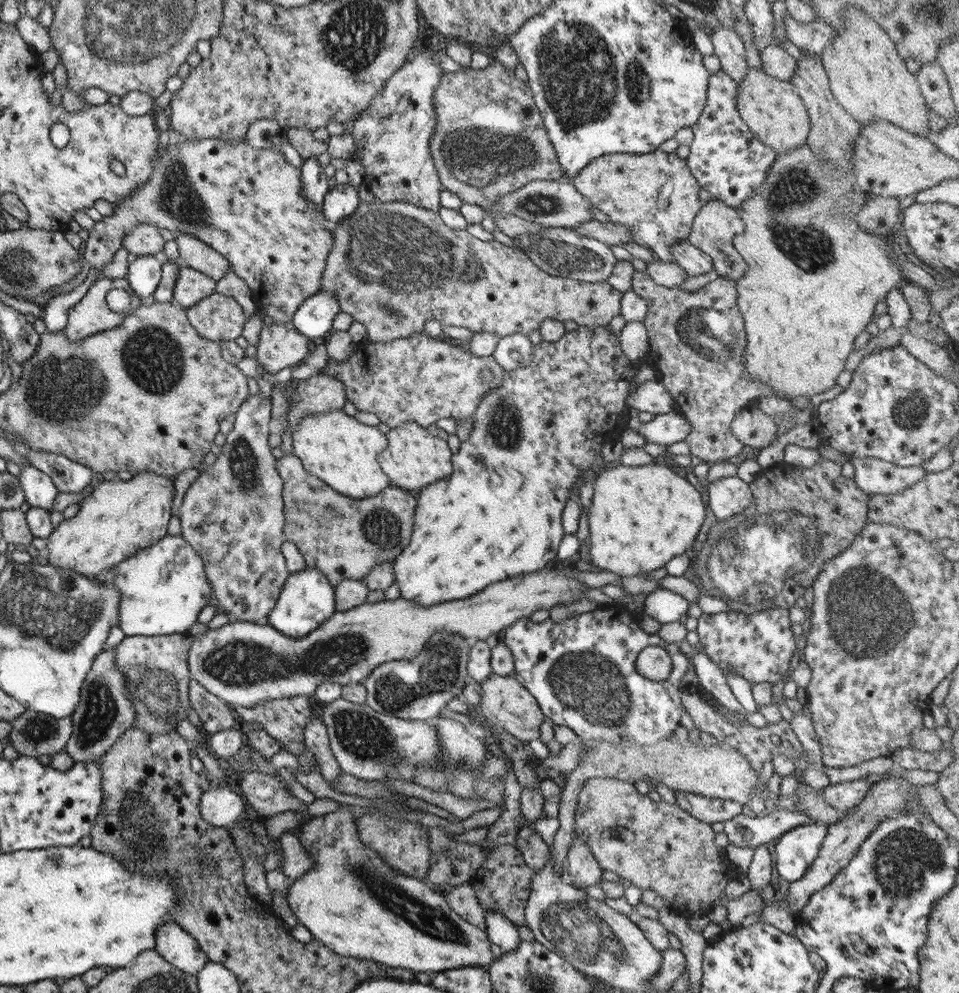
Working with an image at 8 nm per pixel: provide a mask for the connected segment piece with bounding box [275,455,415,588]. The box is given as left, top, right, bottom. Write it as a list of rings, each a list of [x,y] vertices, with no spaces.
[[[287,455],[275,462],[275,469],[282,481],[282,514],[284,540],[292,542],[304,558],[307,567],[319,570],[332,588],[341,580],[363,580],[366,572],[376,564],[391,563],[409,540],[413,526],[413,496],[397,488],[385,488],[373,497],[351,499],[334,492],[321,480],[303,470],[297,457]]]

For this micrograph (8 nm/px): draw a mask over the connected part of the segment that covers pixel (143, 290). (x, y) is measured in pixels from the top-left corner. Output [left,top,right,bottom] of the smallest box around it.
[126,256,161,301]

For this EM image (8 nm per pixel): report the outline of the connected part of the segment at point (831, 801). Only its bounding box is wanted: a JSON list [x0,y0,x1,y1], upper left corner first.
[821,778,869,810]

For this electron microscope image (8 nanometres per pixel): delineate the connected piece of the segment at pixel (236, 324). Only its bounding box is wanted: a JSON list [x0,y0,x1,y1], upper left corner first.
[184,291,243,340]

